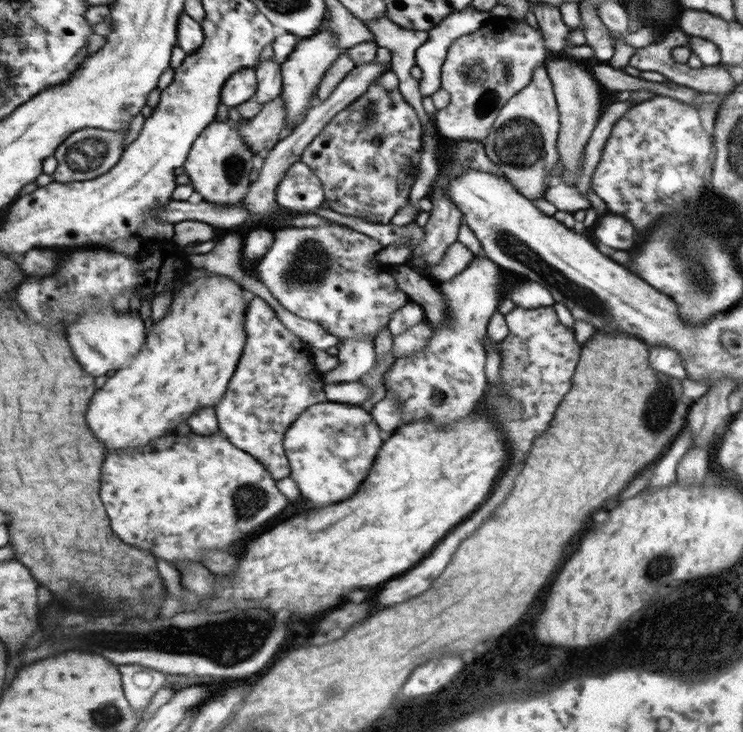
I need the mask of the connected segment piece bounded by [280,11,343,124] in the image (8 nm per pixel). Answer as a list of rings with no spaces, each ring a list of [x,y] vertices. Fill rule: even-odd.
[[[325,12],[325,22],[318,33],[314,33],[311,37],[303,37],[300,43],[296,45],[292,54],[286,62],[280,65],[282,78],[282,100],[284,100],[284,108],[286,108],[286,124],[296,124],[301,122],[310,108],[310,100],[314,96],[314,92],[318,90],[326,72],[342,54],[342,47],[338,45],[338,41],[334,39],[334,32],[330,27],[329,12]]]

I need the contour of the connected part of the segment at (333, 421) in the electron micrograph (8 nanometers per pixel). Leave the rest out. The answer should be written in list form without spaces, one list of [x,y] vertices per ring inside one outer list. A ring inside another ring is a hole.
[[[326,400],[302,412],[298,424],[290,428],[290,436],[286,436],[285,454],[290,456],[289,464],[294,472],[290,472],[289,478],[296,482],[300,494],[306,502],[312,504],[312,508],[326,508],[356,494],[370,468],[374,466],[374,458],[382,446],[380,428],[372,418],[360,406]],[[344,438],[354,438],[362,448],[350,448],[344,452],[344,448],[340,448],[344,446]]]

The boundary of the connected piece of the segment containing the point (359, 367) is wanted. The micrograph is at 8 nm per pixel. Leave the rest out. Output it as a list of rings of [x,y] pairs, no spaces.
[[[368,336],[364,340],[342,340],[338,343],[337,357],[340,363],[323,374],[325,384],[365,380],[375,365],[375,342]]]

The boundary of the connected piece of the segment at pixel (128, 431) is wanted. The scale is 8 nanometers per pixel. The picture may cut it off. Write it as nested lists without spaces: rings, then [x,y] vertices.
[[[218,274],[200,278],[176,294],[172,310],[174,312],[170,312],[162,324],[149,332],[146,348],[138,354],[138,360],[122,372],[117,371],[116,378],[112,378],[94,398],[88,420],[108,450],[140,448],[162,436],[176,434],[180,424],[188,424],[196,412],[217,407],[228,390],[228,380],[236,372],[246,344],[242,286],[230,278],[220,278]]]

